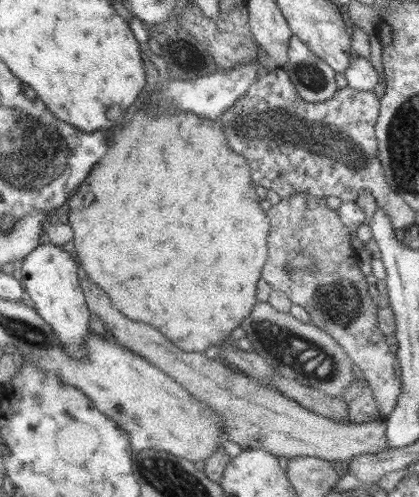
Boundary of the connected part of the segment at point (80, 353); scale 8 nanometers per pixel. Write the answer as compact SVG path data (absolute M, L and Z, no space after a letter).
M48 242L36 246L23 260L21 273L26 293L34 301L38 315L55 331L62 342L63 350L72 358L84 360L87 357L85 337L89 334L91 311L78 282L76 261L60 245Z

